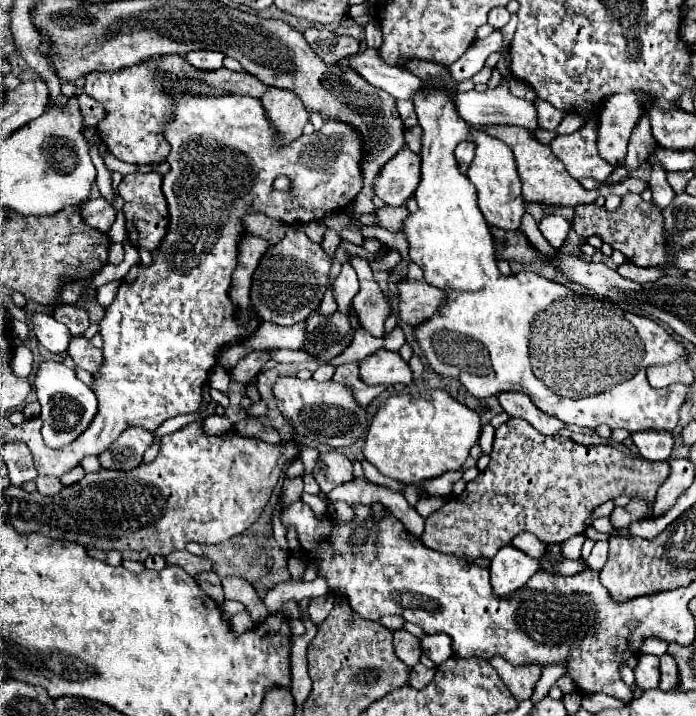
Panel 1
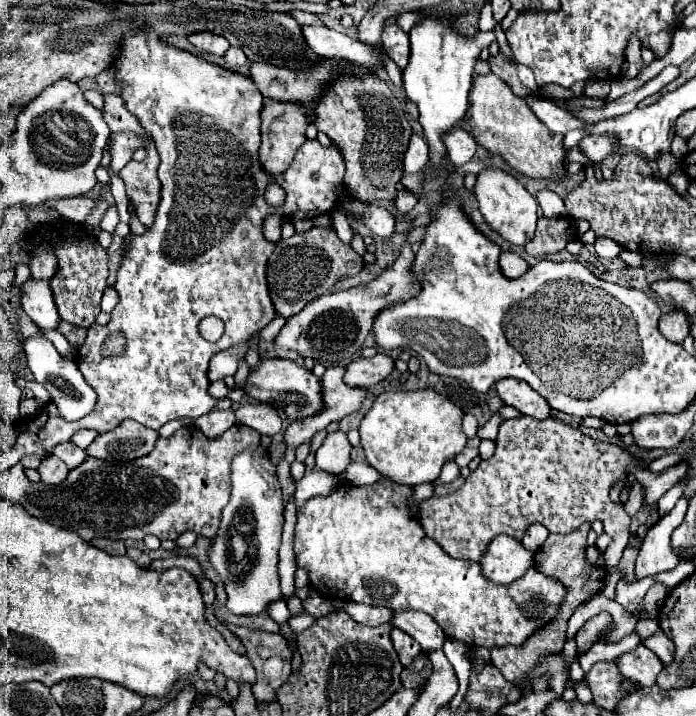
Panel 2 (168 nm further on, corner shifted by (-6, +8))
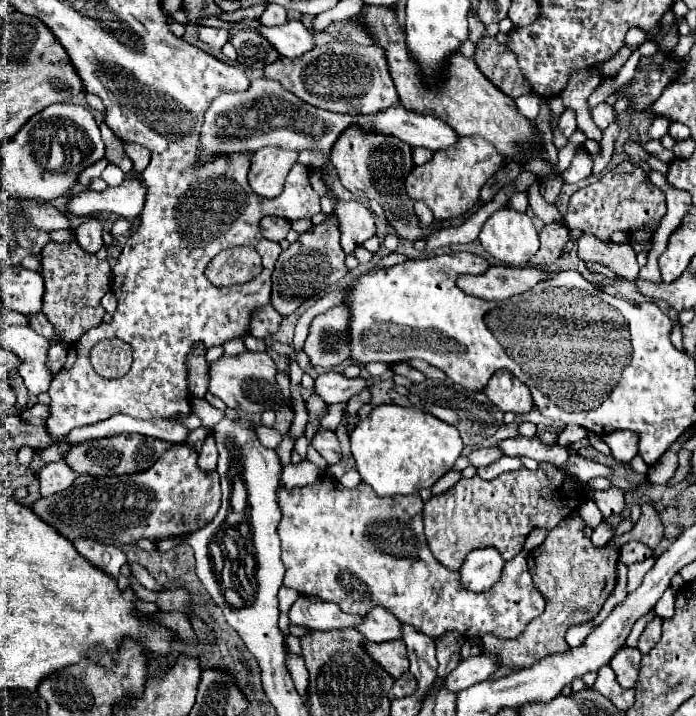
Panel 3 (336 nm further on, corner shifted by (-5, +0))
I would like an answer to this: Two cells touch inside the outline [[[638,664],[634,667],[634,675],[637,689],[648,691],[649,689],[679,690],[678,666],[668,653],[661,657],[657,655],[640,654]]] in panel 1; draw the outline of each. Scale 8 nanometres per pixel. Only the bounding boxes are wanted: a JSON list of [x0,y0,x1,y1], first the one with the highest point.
[[659,653,679,690],[633,654,659,692]]

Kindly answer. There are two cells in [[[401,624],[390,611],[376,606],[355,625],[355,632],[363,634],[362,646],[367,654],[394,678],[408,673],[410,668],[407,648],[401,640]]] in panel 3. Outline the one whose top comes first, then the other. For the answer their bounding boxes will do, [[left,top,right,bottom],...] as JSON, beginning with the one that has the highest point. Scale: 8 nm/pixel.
[[355,606,401,643],[362,639,410,678]]

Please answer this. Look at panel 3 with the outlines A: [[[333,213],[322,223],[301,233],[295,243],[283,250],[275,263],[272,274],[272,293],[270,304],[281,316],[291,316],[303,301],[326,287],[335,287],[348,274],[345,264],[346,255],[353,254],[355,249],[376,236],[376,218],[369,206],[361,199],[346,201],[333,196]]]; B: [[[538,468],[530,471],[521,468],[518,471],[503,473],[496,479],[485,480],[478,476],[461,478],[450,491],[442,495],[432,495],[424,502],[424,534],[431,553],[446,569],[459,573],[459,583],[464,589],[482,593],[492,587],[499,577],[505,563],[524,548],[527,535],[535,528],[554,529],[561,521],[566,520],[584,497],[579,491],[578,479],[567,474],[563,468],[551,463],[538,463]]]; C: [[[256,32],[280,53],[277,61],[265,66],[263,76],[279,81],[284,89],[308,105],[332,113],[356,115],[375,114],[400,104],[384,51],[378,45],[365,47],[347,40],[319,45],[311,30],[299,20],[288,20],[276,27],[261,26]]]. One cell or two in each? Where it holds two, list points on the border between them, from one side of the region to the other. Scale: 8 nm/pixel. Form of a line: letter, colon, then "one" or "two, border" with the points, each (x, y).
A: two, border (332, 213), (338, 219), (339, 244), (346, 254)
B: two, border (505, 562), (491, 546), (485, 546), (471, 551), (460, 564), (457, 569), (458, 571)
C: two, border (317, 42), (309, 51), (300, 56), (280, 56)

